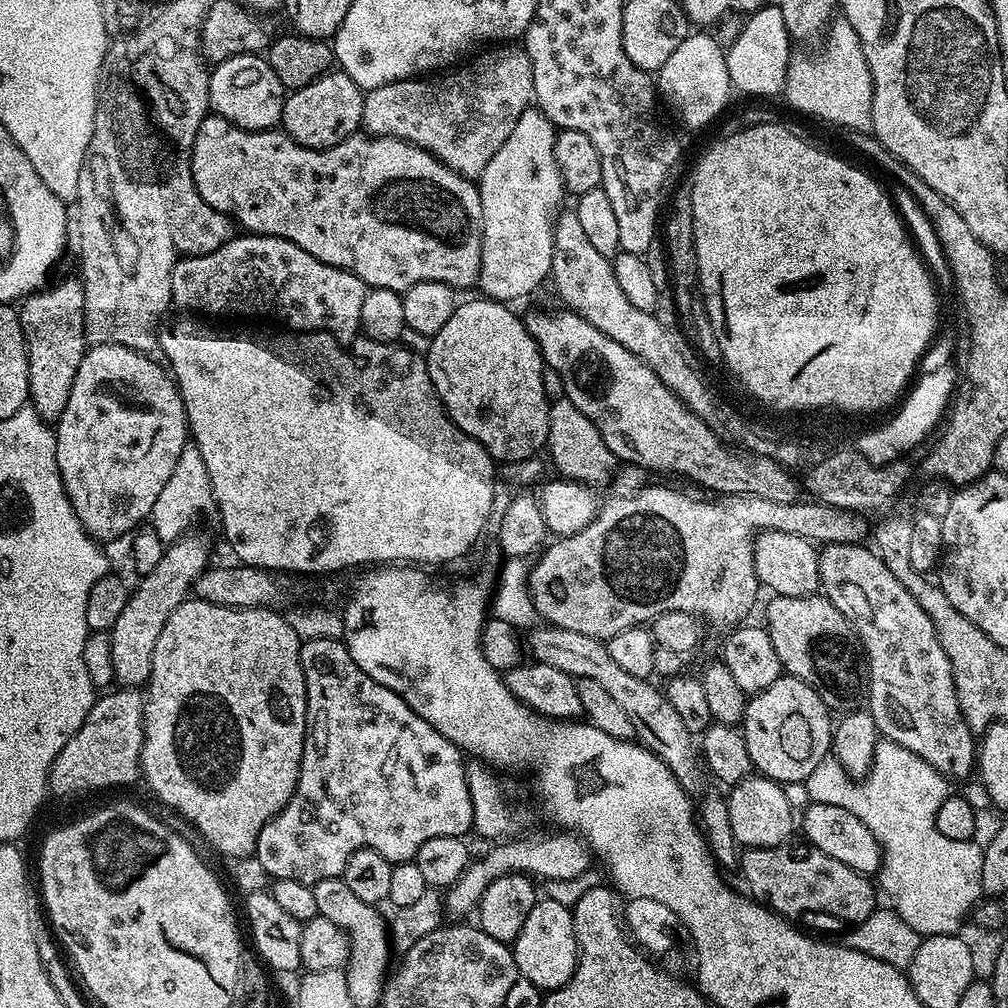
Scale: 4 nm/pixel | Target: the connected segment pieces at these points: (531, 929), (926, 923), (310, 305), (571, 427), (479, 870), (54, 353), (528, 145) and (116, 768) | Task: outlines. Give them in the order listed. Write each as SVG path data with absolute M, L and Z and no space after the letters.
M547 898L537 899L534 910L526 918L526 923L511 945L514 962L522 974L534 987L551 990L566 986L576 969L576 939L572 909Z
M881 739L872 767L859 782L835 758L818 762L814 774L803 781L814 804L842 806L866 824L880 843L886 863L878 873L879 887L892 899L891 907L921 937L950 936L961 931L964 919L982 900L983 847L972 840L954 842L938 834L938 806L950 795L950 781L930 762L910 750Z
M240 234L210 254L183 257L172 271L172 302L177 309L189 308L208 316L269 316L280 324L297 328L300 334L326 332L340 346L351 345L361 335L362 302L366 302L368 289L362 278L318 262L302 246L294 246L294 242L277 236Z
M567 398L551 401L548 409L548 443L546 452L552 455L552 464L559 475L565 480L574 480L580 484L597 486L604 484L612 476L612 471L618 467L615 454L602 442L602 434Z
M553 832L554 834L542 834L540 836L530 836L528 838L524 838L522 840L516 840L517 838L512 838L503 842L495 843L494 845L491 845L489 848L491 848L486 855L484 855L480 860L471 861L469 863L469 866L466 871L464 871L458 878L458 881L449 887L444 894L444 910L445 913L450 917L452 915L452 918L464 918L471 909L472 911L479 905L480 898L482 894L488 889L488 886L490 882L496 881L500 877L509 876L509 875L517 875L517 874L523 874L527 876L531 876L534 878L537 878L536 876L542 877L542 880L549 881L549 880L558 880L558 881L564 881L569 880L570 878L581 876L582 873L589 871L589 868L591 867L590 862L592 863L592 854L589 850L588 846L584 844L583 839L581 837L578 837L577 835L574 835L570 832Z
M73 278L54 284L25 296L18 308L28 351L30 406L45 422L59 420L62 410L66 410L74 386L74 374L78 374L78 366L82 366L86 351L83 283Z
M530 106L518 118L510 138L502 142L498 154L490 158L486 170L478 178L482 198L482 262L478 288L489 300L513 302L528 296L543 280L549 279L554 258L554 230L556 218L561 211L560 203L566 199L562 174L558 174L558 162L554 162L554 142L556 125L546 118L546 114L535 106Z
M120 686L97 699L90 714L86 714L86 722L82 722L70 742L62 746L58 758L54 758L48 775L53 797L96 792L99 788L116 788L119 784L132 784L138 780L144 741L144 697L143 691Z

